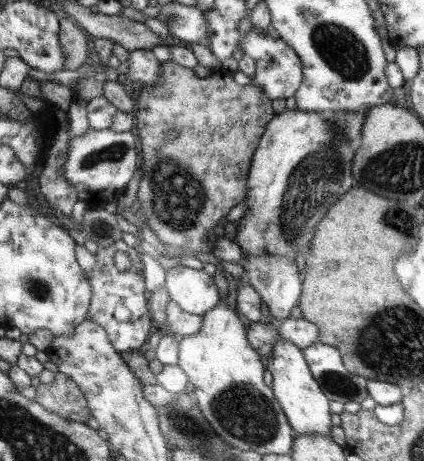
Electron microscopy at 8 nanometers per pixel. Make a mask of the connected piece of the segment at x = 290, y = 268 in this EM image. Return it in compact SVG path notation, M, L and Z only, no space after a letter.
M281 255L247 257L243 262L245 274L242 279L248 281L258 291L261 301L266 303L270 314L278 320L268 325L277 327L286 319L290 318L292 307L297 305L301 300L304 281L300 279L300 271L298 270L297 264L295 261L291 261L289 257L281 257Z

